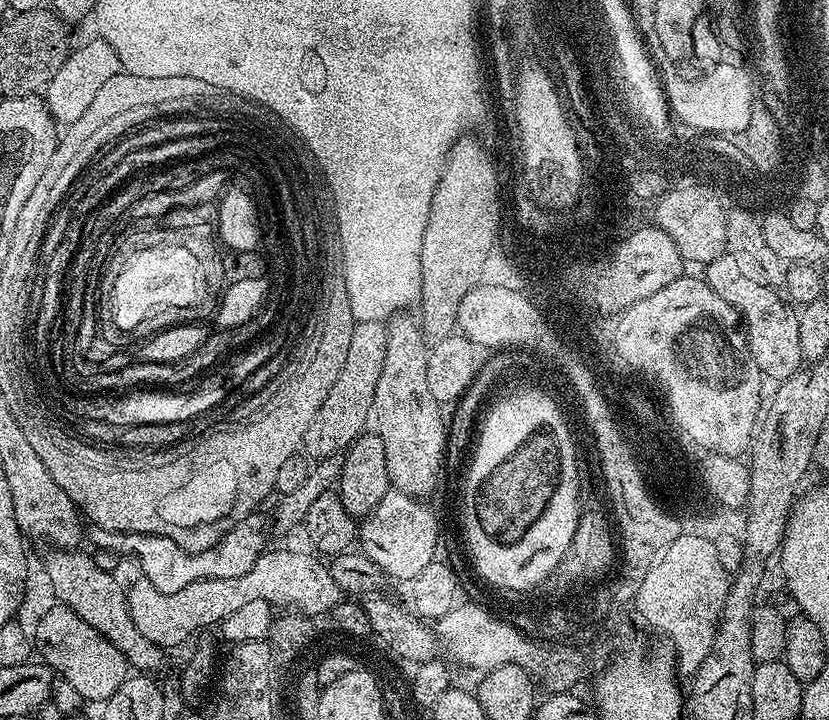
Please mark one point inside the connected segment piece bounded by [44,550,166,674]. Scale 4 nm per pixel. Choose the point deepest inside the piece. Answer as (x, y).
(81, 585)

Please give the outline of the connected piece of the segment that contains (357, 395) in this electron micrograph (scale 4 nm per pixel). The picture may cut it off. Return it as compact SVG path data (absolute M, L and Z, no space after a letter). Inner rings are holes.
M357 320L346 353L346 363L342 365L334 386L330 386L330 394L322 398L322 406L318 406L318 414L314 414L314 422L310 422L304 435L303 451L308 451L313 461L324 460L327 456L339 456L356 439L365 435L367 428L364 427L370 424L374 390L382 374L382 362L386 362L387 345L388 325L385 321Z

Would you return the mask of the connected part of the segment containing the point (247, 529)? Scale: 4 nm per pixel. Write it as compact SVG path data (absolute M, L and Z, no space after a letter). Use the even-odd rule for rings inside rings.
M248 522L236 524L222 540L201 552L186 551L182 546L178 546L178 542L174 542L174 538L137 532L115 532L97 524L92 524L87 529L86 540L87 543L88 540L92 543L93 549L110 550L121 558L129 556L144 571L141 573L145 577L159 582L165 589L177 592L190 586L190 582L239 578L240 575L249 572L266 550L263 534L258 529L251 528L250 525L251 523Z

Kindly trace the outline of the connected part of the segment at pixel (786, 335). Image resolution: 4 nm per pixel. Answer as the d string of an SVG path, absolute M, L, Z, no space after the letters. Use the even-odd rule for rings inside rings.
M727 255L714 258L714 262L706 265L702 279L710 286L710 290L714 290L714 294L726 298L726 302L734 305L740 313L748 337L750 354L761 377L768 379L769 376L772 382L779 382L800 371L805 359L798 339L797 309L779 291L776 293L774 289L760 284L759 279L742 274L737 263Z

